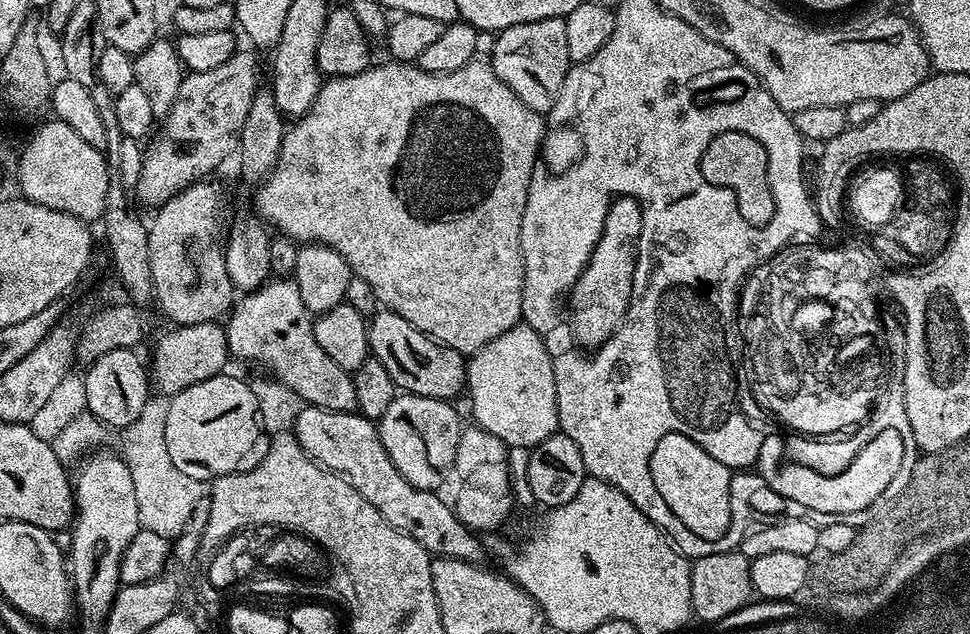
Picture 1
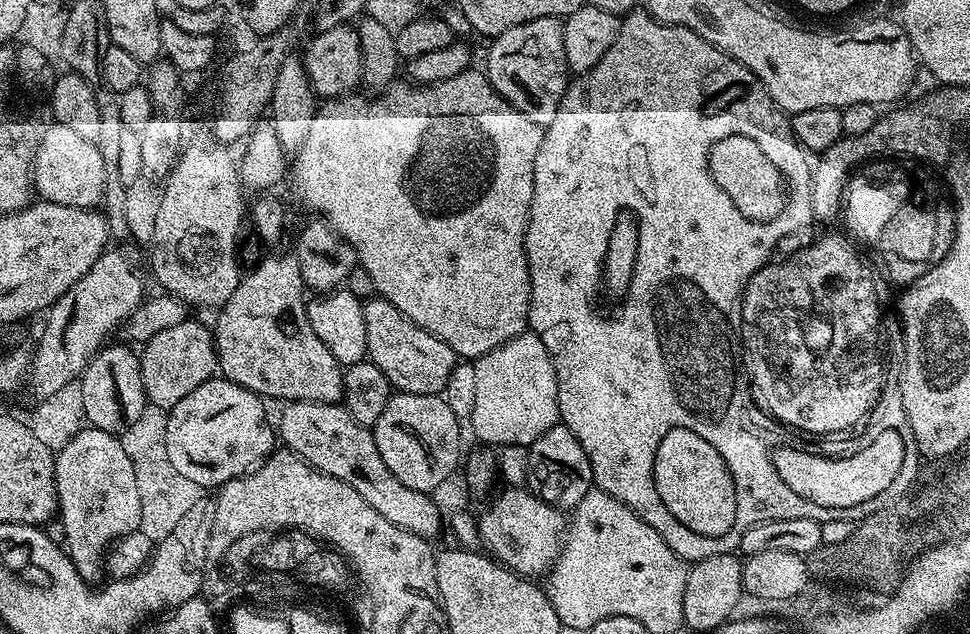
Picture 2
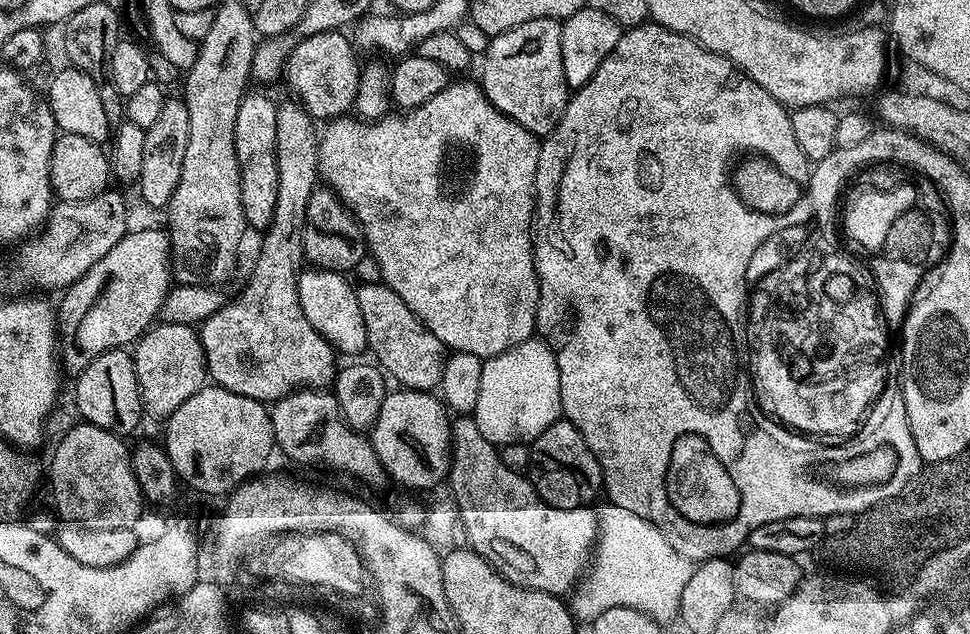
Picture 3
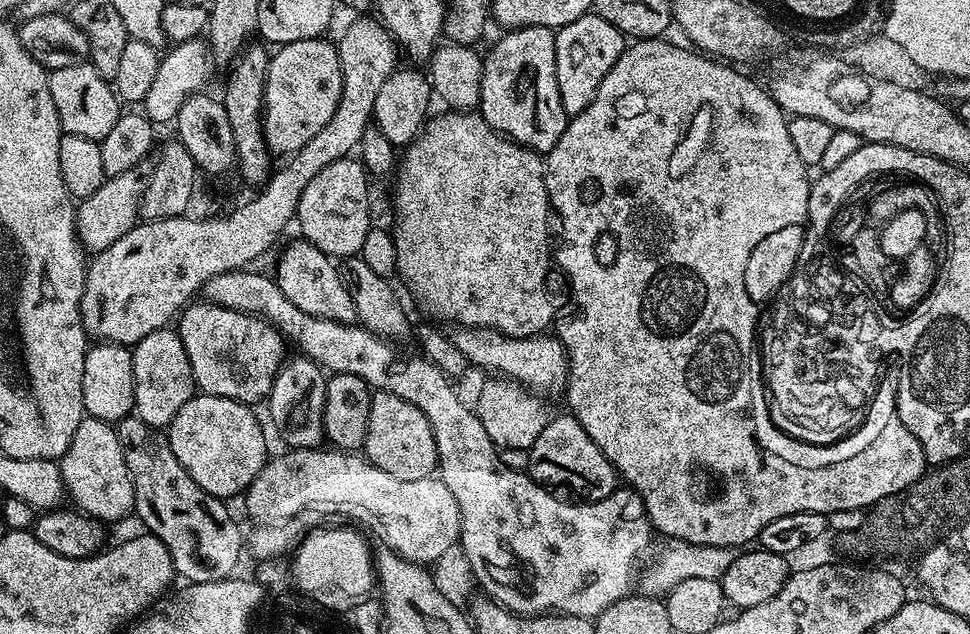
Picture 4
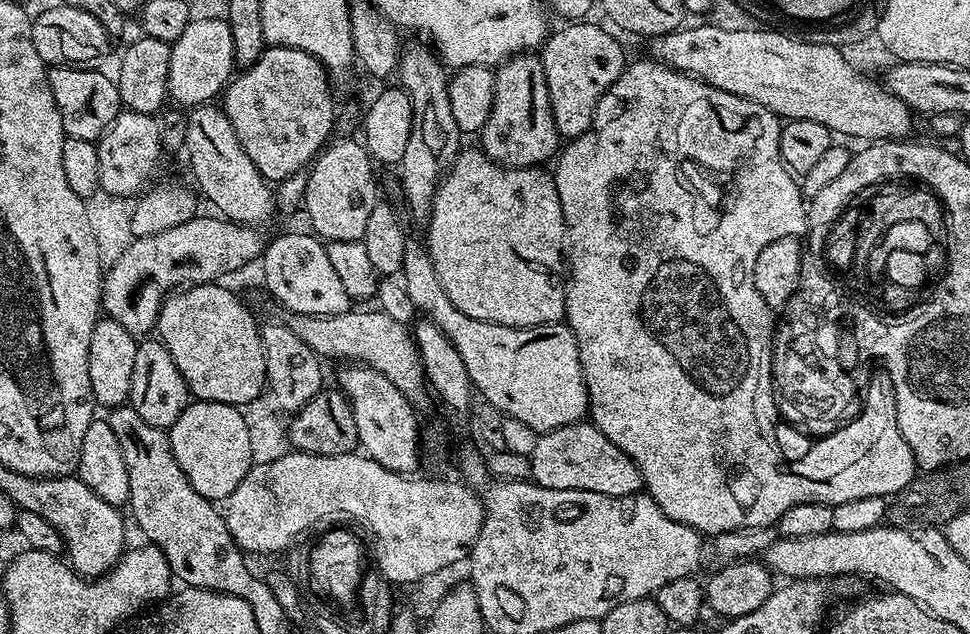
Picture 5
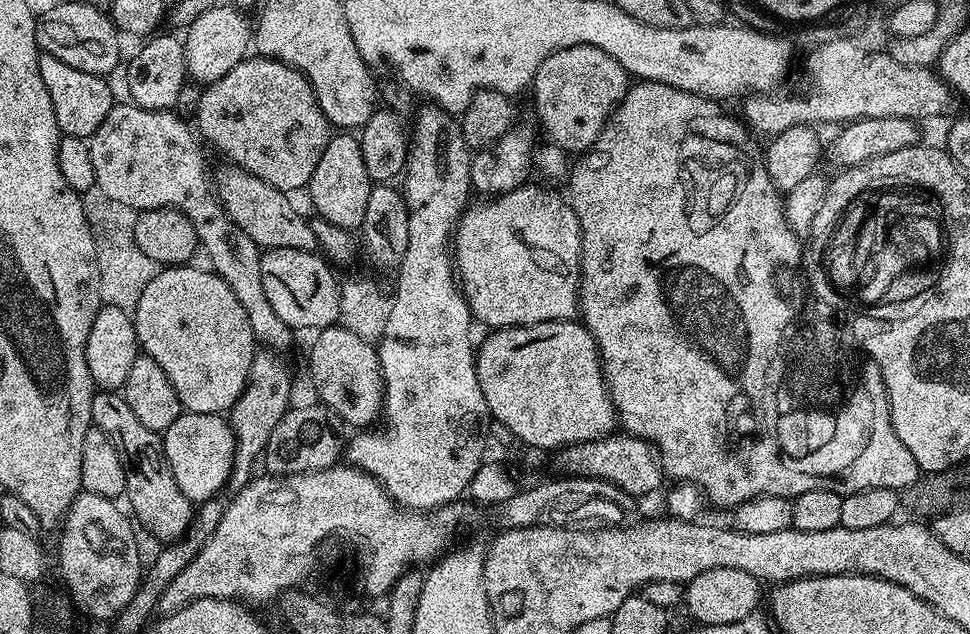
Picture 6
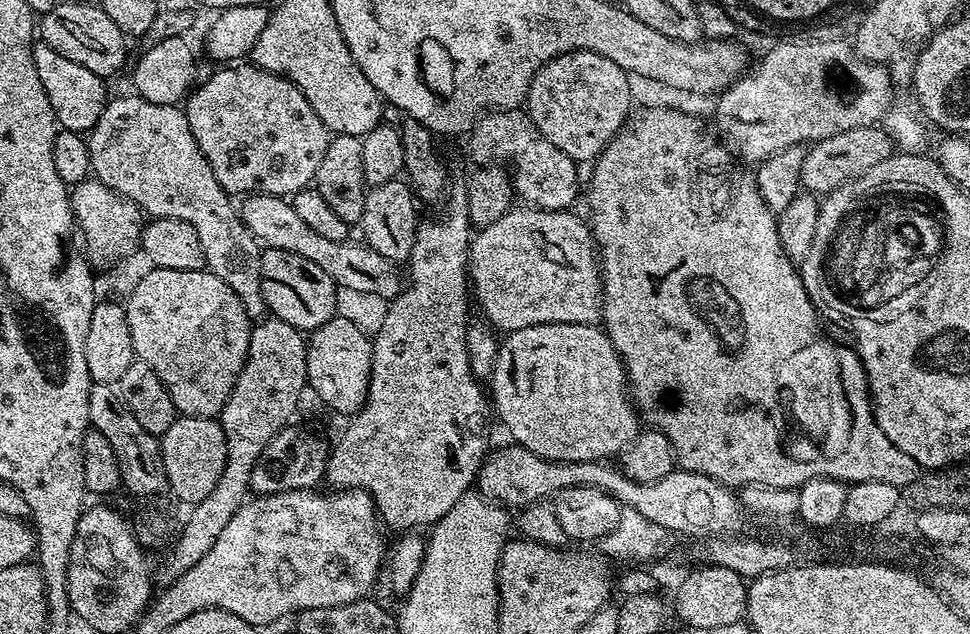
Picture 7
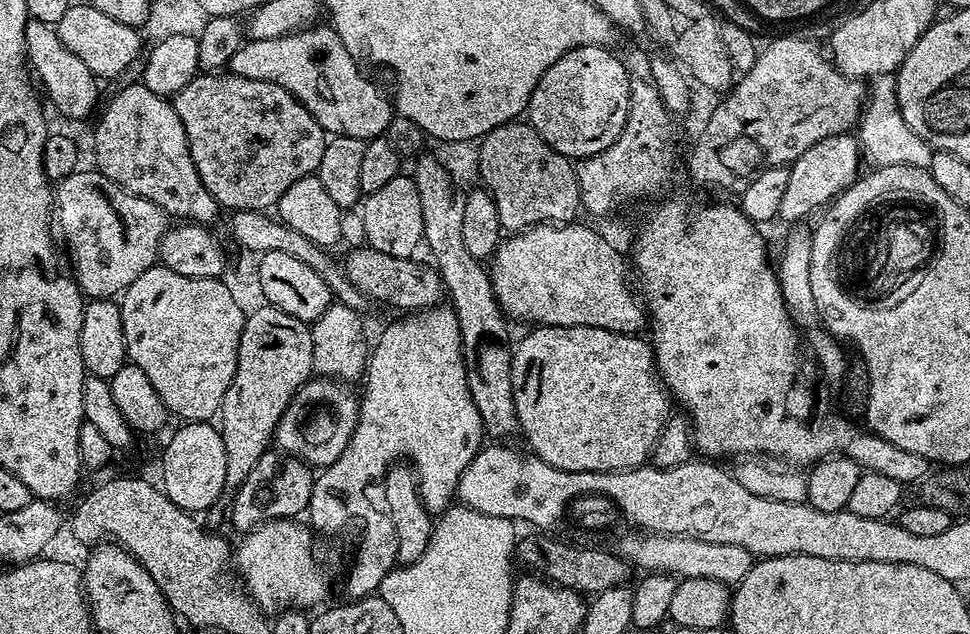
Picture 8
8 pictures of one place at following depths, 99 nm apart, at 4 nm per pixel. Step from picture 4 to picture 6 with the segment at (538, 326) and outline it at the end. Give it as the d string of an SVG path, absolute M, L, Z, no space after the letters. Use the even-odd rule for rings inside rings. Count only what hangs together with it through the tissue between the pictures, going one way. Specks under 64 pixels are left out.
M529 182L525 184L523 188L515 188L509 192L503 192L500 196L481 199L484 200L481 202L481 204L473 203L471 206L465 208L464 213L460 215L459 221L454 229L454 272L458 277L458 287L460 291L463 292L464 300L468 304L468 309L471 310L473 317L475 317L479 323L481 320L482 323L489 324L487 327L492 330L497 328L520 328L523 324L537 324L538 322L550 322L551 320L571 320L577 315L578 312L578 276L574 271L573 265L572 268L570 265L568 265L568 260L576 262L580 259L580 223L574 214L572 205L568 203L567 199L565 199L561 193L559 196L558 193L551 192L551 190L548 188L535 188L534 184L535 183Z

